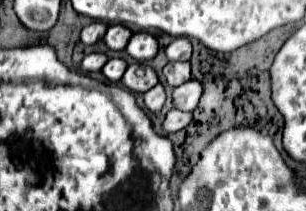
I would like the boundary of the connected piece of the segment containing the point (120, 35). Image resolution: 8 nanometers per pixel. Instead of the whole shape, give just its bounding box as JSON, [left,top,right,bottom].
[103,25,133,51]

